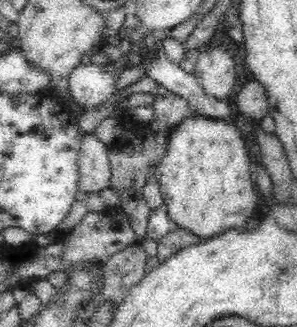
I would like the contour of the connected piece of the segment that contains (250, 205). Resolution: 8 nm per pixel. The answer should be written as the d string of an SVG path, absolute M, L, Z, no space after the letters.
M188 114L168 135L157 173L168 216L177 226L205 239L230 227L250 225L258 192L250 172L248 149L232 120Z

